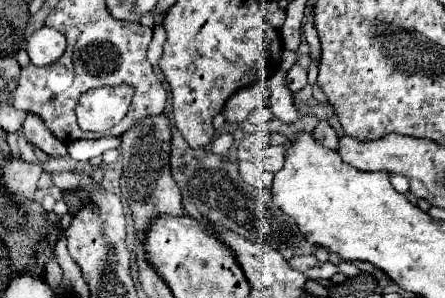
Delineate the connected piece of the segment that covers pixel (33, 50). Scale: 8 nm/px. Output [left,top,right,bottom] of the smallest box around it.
[27,27,65,67]

